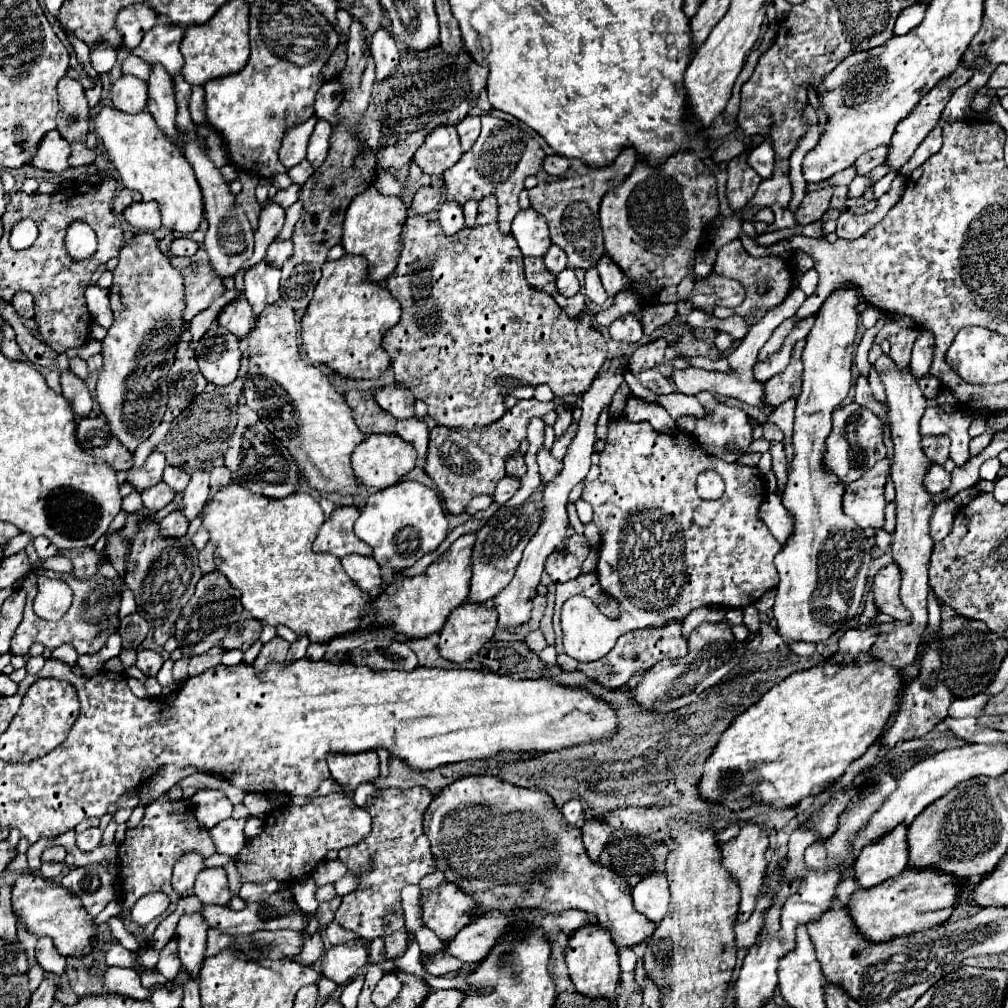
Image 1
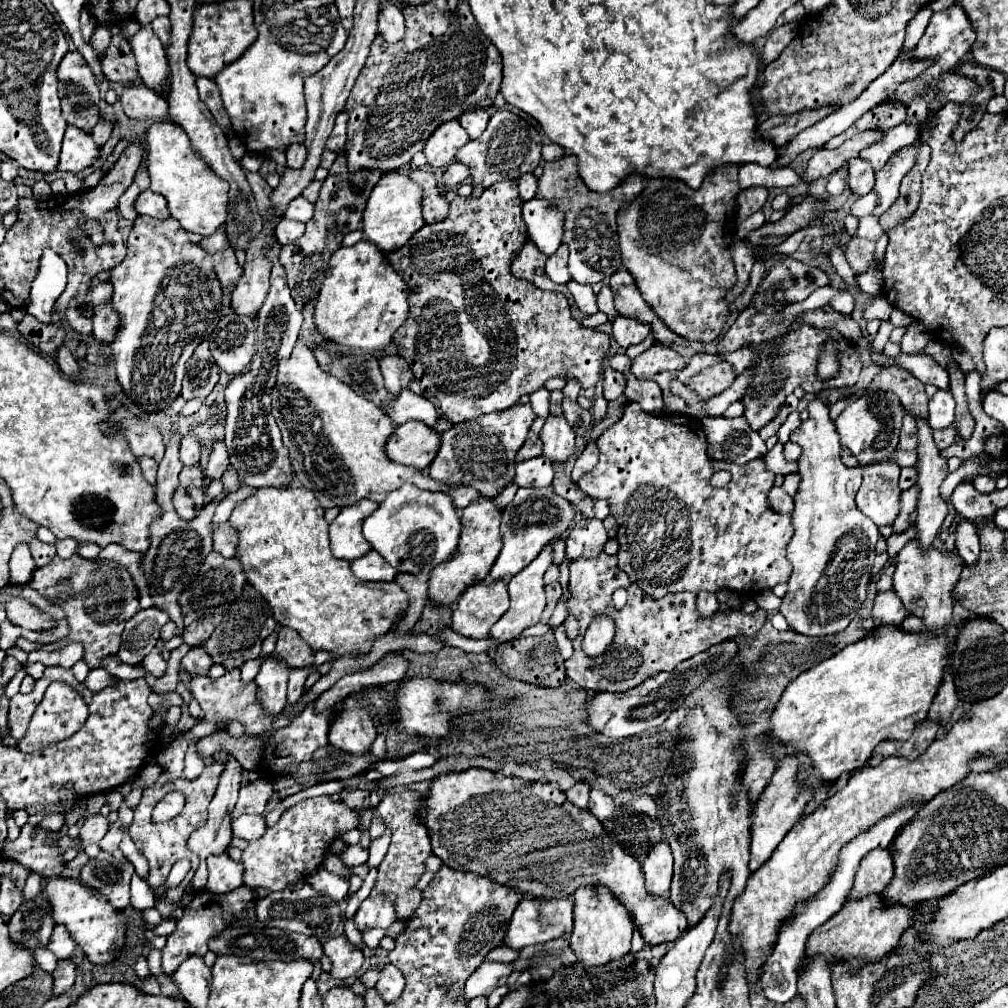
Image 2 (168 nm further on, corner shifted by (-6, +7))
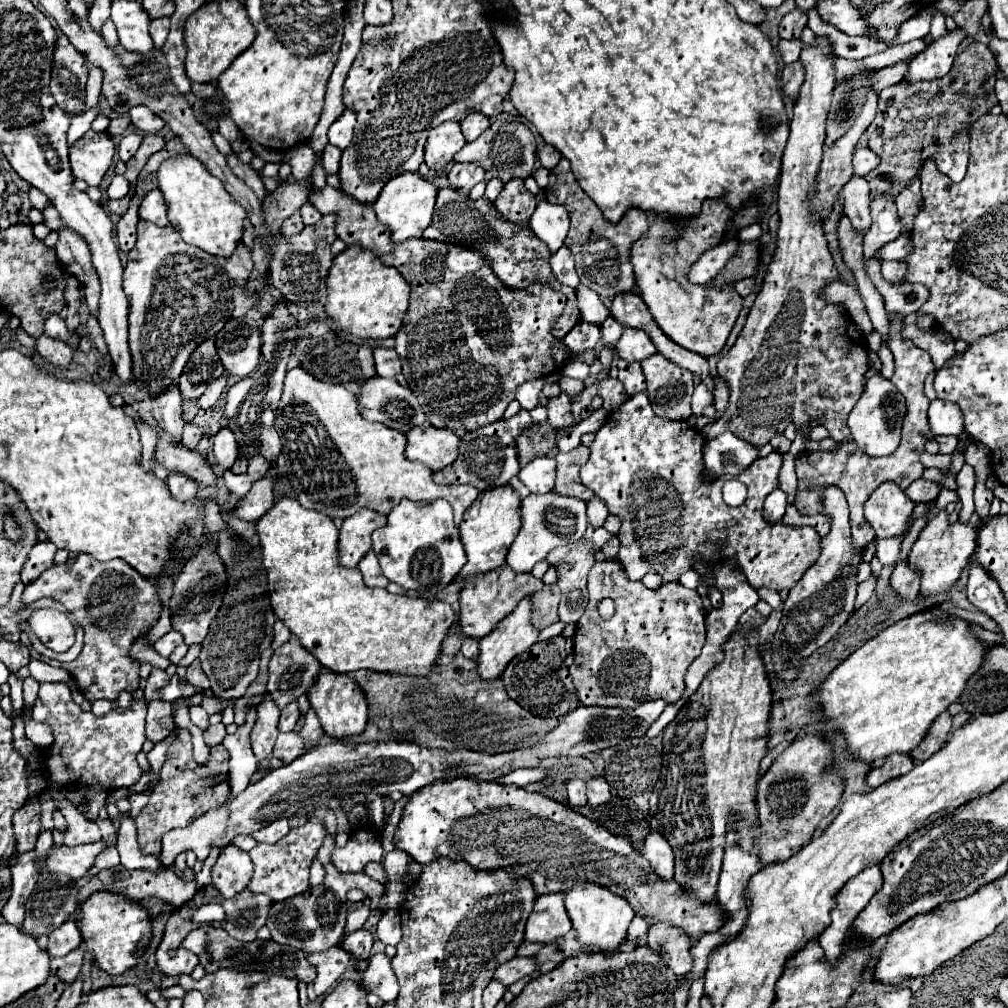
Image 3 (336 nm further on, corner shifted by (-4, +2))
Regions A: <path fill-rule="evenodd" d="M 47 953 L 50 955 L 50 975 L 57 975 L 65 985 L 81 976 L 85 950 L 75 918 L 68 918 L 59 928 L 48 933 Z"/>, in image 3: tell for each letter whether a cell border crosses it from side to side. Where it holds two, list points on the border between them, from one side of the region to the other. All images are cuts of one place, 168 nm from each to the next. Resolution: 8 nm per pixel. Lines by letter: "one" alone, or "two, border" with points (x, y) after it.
A: two, border (82, 947), (76, 947), (60, 956), (50, 957)

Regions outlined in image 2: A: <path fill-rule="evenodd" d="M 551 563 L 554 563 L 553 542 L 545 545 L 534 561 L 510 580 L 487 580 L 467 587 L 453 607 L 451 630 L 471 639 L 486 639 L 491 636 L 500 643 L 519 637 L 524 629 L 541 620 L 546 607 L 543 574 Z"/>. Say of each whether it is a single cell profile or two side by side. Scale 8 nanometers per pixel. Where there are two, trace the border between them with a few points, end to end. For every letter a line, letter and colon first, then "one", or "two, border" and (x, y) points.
A: two, border (508, 580), (507, 593), (509, 605), (507, 610), (490, 627), (490, 635)

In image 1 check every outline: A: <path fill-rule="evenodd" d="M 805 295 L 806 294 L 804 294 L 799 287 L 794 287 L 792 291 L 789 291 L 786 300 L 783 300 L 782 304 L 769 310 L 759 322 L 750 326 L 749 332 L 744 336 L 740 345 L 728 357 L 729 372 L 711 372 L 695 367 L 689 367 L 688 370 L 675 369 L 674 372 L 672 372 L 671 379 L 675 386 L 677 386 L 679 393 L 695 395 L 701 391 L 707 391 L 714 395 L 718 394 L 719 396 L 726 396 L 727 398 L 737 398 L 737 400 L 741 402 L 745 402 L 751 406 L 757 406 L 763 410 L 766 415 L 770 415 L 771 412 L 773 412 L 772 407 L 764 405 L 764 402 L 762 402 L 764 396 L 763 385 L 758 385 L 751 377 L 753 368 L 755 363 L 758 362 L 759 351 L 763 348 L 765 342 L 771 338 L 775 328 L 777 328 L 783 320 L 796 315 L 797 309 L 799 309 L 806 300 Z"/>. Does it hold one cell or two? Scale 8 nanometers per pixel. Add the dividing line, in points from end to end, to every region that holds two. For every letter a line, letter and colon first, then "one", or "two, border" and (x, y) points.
A: one

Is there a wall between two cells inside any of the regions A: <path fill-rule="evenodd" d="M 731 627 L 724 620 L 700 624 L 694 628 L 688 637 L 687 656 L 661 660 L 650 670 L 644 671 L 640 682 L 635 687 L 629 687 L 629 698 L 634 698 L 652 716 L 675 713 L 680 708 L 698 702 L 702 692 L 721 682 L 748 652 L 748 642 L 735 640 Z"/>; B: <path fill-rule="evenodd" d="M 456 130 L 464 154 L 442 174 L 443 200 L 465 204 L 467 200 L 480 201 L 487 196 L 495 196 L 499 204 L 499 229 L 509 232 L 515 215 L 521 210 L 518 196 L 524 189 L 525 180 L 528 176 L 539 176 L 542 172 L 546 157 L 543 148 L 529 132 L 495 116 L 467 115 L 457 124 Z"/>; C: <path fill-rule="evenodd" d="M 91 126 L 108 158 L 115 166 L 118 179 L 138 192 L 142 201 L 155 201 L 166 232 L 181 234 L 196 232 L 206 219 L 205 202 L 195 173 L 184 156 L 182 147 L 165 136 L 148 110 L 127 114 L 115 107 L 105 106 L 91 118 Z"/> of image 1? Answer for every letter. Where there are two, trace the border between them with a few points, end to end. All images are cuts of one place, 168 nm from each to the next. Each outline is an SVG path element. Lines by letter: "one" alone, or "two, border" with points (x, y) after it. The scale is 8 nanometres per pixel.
A: one
B: two, border (481, 117), (481, 128), (476, 140), (464, 152)
C: one

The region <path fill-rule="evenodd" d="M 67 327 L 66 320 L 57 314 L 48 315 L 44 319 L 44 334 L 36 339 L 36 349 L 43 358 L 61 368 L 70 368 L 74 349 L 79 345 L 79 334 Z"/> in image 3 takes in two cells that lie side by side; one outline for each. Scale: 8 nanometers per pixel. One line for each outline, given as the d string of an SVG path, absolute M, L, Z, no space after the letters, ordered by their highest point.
M57 314L48 315L44 319L44 333L46 336L66 342L68 346L77 349L79 345L79 334L67 327L66 320L60 318Z
M42 334L36 339L36 349L43 358L43 362L49 362L54 366L61 368L70 368L72 366L72 358L74 349L72 346L68 346L66 342L56 340Z

